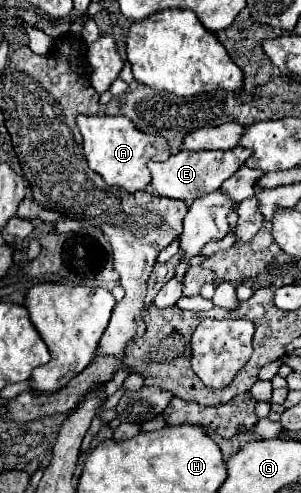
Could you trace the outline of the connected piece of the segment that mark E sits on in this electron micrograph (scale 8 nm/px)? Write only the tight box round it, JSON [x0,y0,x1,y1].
[149,146,251,202]

